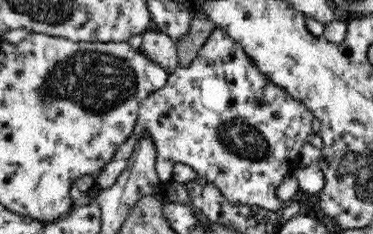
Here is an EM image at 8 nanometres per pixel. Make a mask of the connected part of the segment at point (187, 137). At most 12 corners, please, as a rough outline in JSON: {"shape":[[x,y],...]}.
{"shape":[[216,25],[139,107],[163,184],[182,163],[235,206],[276,192],[321,125]]}

